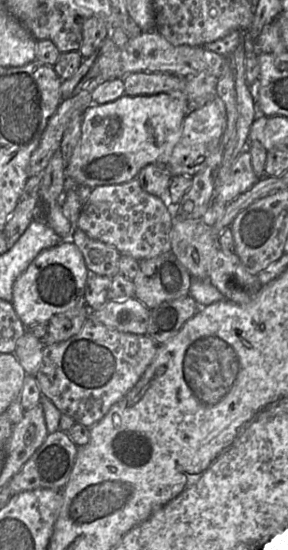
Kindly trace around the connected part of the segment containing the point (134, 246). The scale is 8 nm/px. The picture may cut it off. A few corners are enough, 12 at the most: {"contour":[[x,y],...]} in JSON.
{"contour":[[137,178],[91,188],[75,227],[136,260],[172,215]]}

